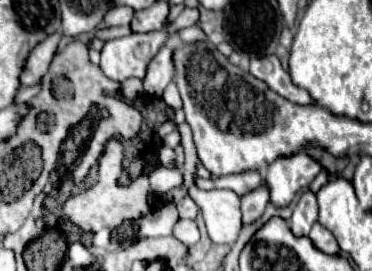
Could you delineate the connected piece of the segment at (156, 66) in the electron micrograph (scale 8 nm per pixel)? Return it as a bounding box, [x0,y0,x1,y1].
[143,46,175,96]

